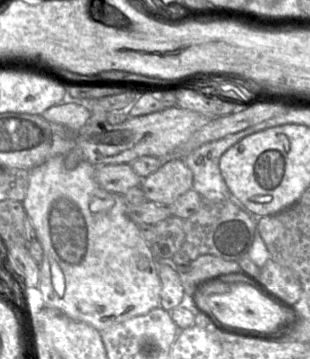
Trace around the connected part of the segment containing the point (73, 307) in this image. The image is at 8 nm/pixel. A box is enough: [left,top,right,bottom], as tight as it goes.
[22,155,161,332]

